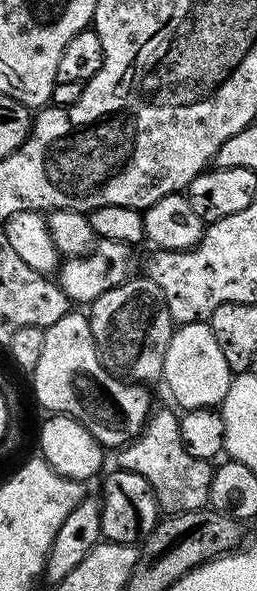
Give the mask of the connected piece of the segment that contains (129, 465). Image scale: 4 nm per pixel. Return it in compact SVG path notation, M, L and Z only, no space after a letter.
M172 407L169 408L161 408L158 412L156 409L150 415L144 432L116 453L115 464L117 468L131 470L147 478L162 513L193 512L208 505L214 465L210 461L191 458L191 454L187 454L179 434L178 413Z

